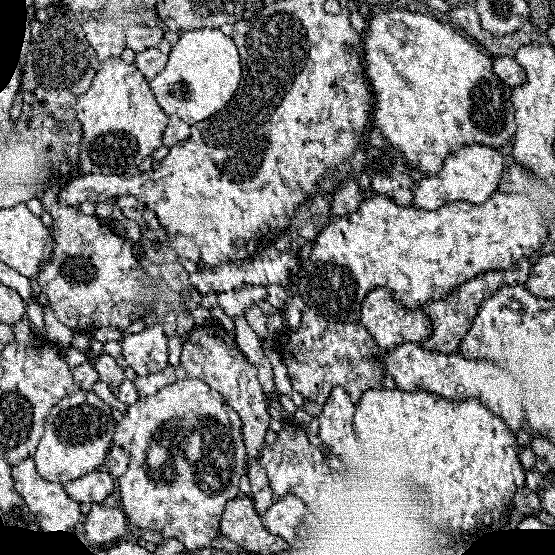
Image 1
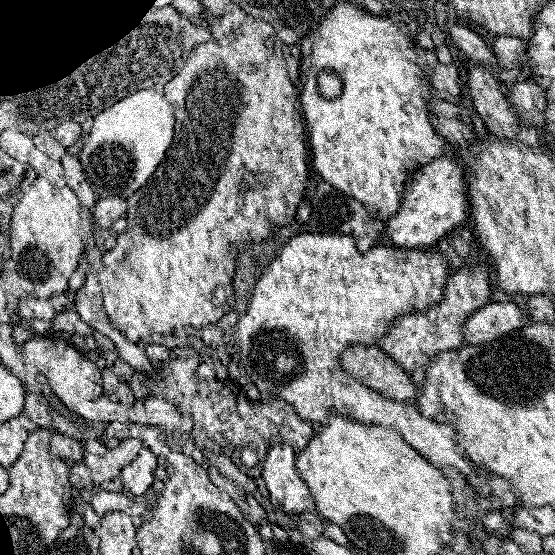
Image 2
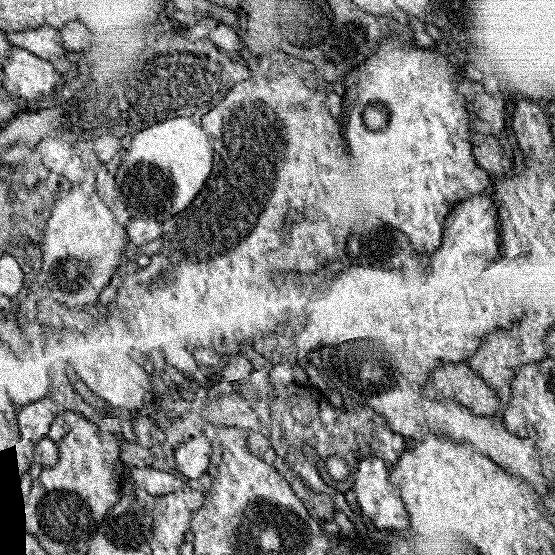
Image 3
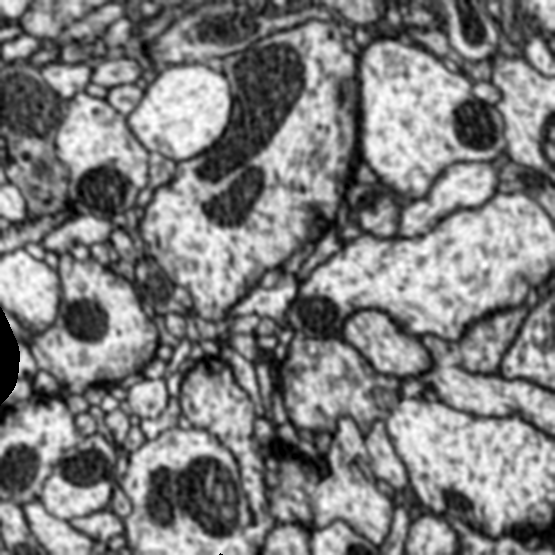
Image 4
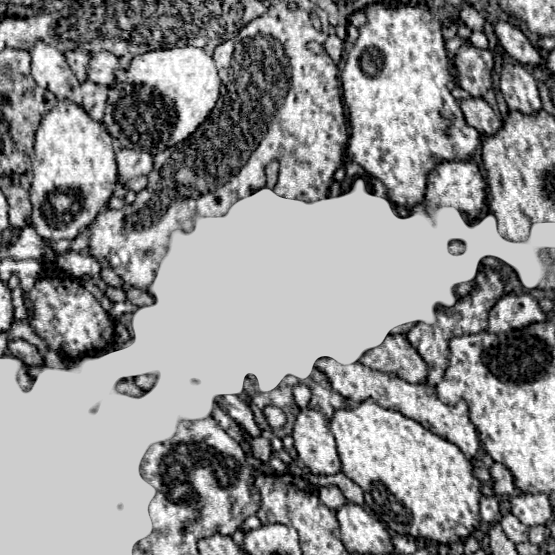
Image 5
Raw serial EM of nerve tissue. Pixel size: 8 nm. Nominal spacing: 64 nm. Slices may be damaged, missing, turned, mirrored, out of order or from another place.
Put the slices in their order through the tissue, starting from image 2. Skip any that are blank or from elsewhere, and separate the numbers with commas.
2, 3, 5, 1, 4

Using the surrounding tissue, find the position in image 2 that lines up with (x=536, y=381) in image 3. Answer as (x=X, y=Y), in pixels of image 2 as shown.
(x=454, y=367)

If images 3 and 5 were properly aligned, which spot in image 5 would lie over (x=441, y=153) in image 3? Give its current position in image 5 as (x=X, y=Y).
(x=429, y=107)

